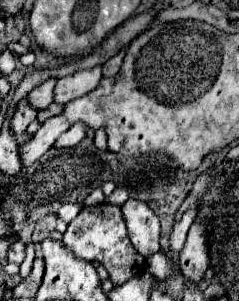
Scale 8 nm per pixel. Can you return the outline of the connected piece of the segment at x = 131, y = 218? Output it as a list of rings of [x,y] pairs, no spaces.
[[[129,198],[123,206],[123,218],[129,228],[129,238],[141,256],[151,256],[159,252],[159,218],[141,200]]]

